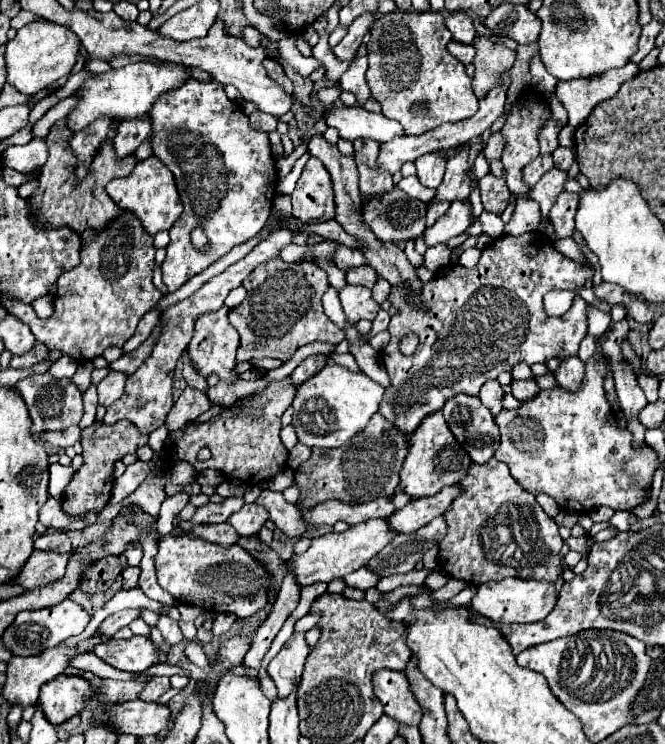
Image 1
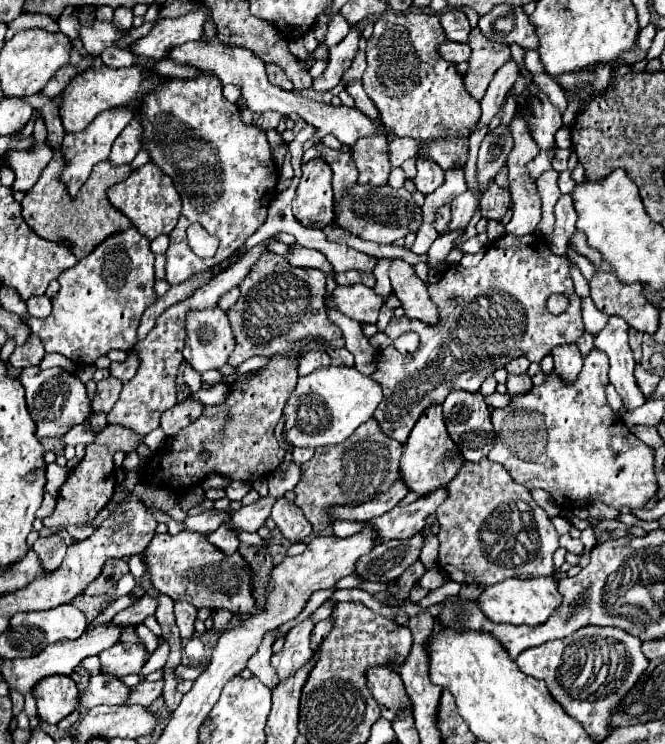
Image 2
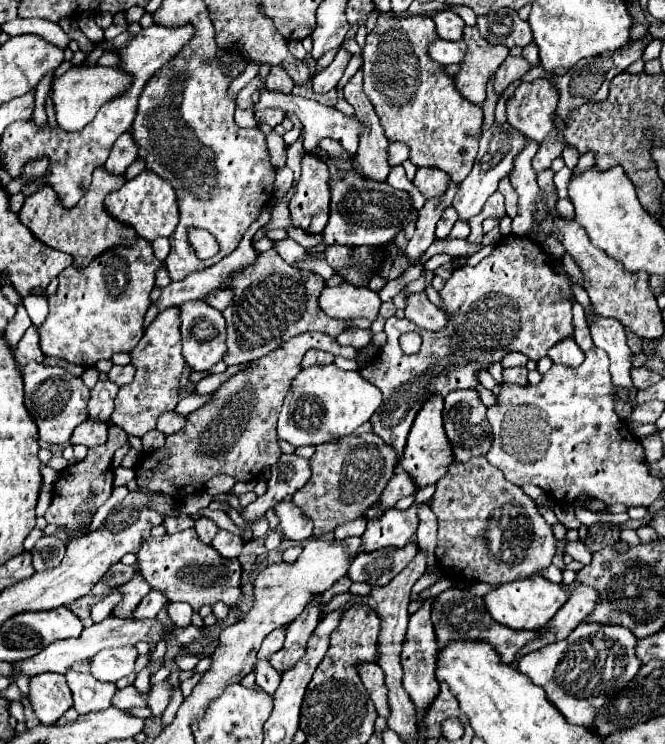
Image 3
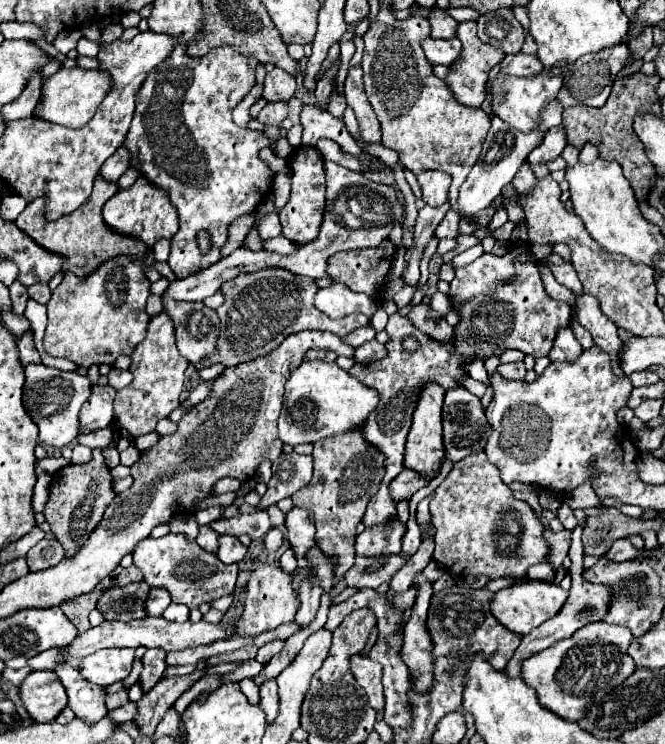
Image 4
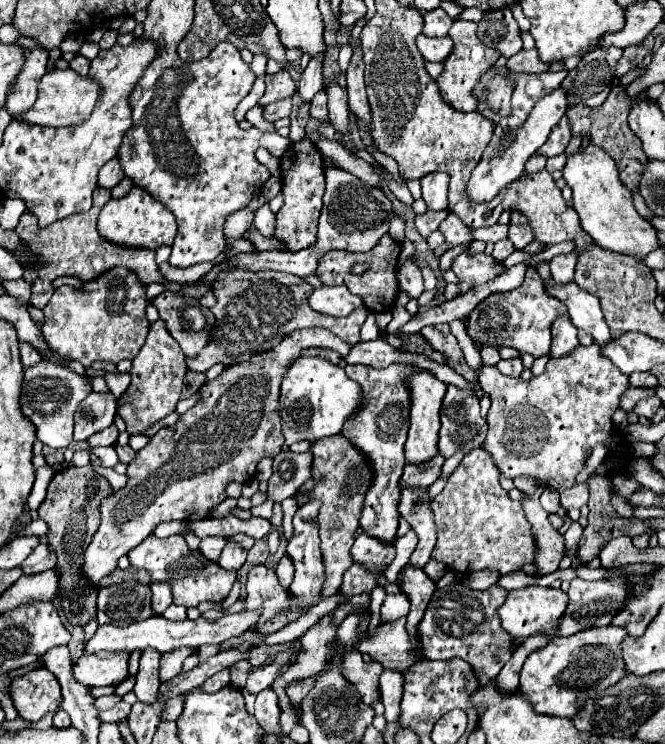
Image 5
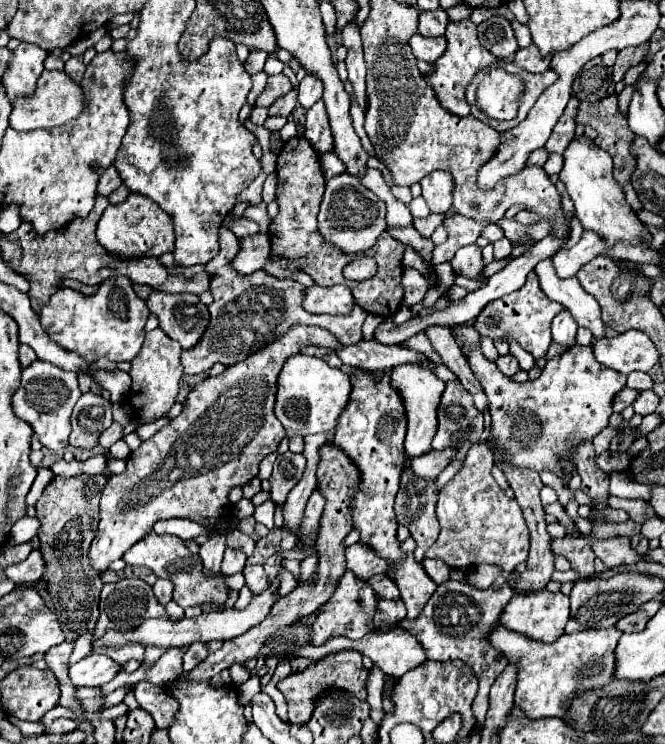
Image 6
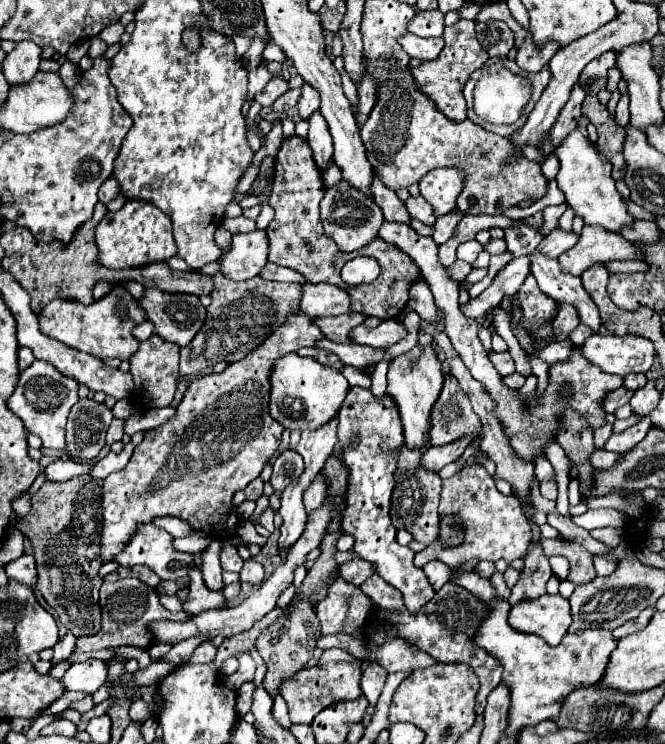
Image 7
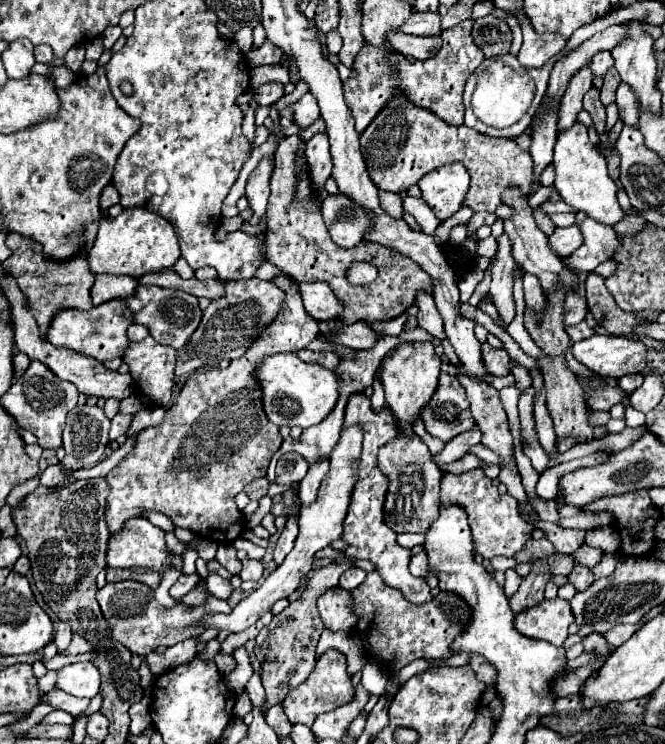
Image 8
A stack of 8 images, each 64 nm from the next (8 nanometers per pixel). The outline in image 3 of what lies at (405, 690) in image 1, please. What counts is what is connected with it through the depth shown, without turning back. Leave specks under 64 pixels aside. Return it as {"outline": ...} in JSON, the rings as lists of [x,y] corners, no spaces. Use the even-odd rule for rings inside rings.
{"outline":[[[364,662],[358,666],[358,674],[362,684],[366,686],[378,716],[386,718],[388,716],[388,688],[384,686],[384,672],[376,662]]]}

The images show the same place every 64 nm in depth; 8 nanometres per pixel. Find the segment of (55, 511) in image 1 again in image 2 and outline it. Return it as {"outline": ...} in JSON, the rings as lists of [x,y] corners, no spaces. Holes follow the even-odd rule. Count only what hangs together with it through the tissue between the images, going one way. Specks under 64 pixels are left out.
{"outline":[[[44,494],[44,500],[42,500],[42,506],[38,508],[38,512],[36,512],[36,516],[42,520],[44,516],[48,516],[52,510],[54,510],[54,504],[56,504],[56,498],[52,496],[52,494]]]}

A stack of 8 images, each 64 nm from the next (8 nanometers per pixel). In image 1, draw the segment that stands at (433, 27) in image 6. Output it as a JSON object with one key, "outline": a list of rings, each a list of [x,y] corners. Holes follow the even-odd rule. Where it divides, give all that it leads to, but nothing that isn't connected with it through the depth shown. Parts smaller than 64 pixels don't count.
{"outline":[[[464,12],[446,14],[444,24],[446,24],[446,28],[450,30],[452,40],[462,42],[462,44],[472,44],[472,42],[474,42],[476,30],[474,30],[472,20],[470,20],[470,16],[468,16],[468,14],[464,14]]]}

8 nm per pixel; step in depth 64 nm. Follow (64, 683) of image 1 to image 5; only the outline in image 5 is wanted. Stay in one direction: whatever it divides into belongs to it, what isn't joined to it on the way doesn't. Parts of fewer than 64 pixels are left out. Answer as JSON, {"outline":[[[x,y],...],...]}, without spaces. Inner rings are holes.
{"outline":[[[36,668],[10,680],[10,698],[18,716],[26,722],[38,722],[48,712],[60,708],[60,684],[46,668]]]}

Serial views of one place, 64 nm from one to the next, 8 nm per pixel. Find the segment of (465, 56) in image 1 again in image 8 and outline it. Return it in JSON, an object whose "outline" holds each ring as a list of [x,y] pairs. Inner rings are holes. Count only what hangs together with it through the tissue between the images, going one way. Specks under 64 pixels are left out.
{"outline":[[[390,31],[384,38],[390,40],[392,48],[396,48],[404,56],[412,56],[416,60],[420,60],[420,58],[424,60],[428,56],[434,56],[442,46],[441,36],[421,37],[412,36],[412,34],[406,34],[402,31]]]}

